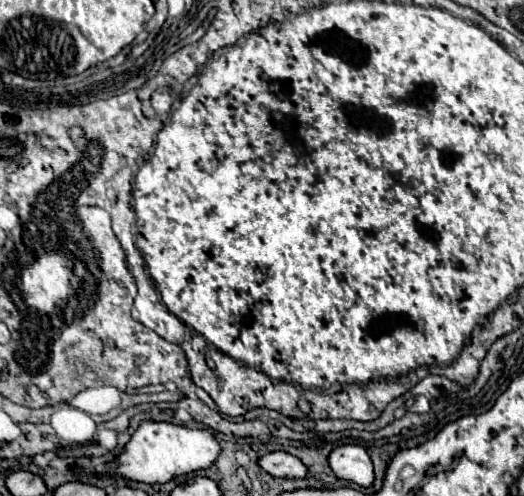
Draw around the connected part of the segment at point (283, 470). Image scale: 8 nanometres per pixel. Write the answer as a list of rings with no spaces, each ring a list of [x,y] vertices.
[[[268,452],[258,458],[258,464],[262,470],[266,470],[270,476],[276,478],[304,478],[306,466],[288,452]]]

